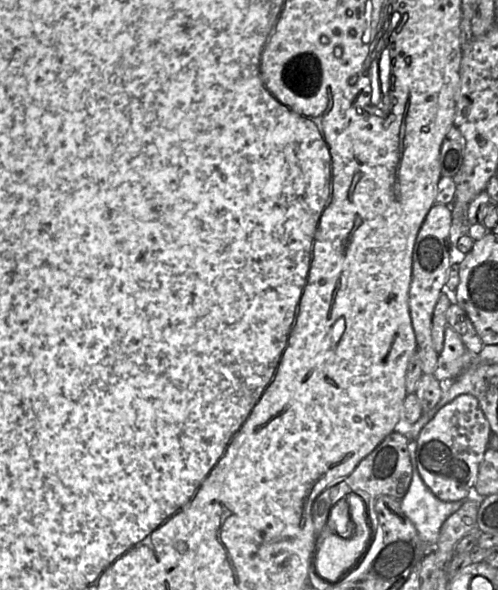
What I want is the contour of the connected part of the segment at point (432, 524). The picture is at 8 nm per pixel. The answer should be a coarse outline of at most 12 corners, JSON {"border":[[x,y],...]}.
{"border":[[408,442],[412,479],[400,506],[423,545],[433,549],[443,523],[465,500],[444,502],[417,468]]}

